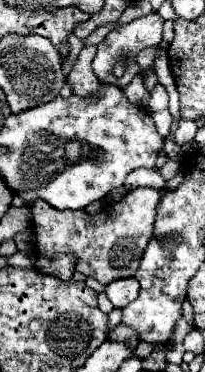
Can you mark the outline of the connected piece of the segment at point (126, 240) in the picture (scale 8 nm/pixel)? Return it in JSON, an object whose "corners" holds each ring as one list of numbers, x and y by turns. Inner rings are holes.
{"corners":[[139,187,129,191,121,201,113,203,105,211,91,215,85,209,53,209,47,201,37,199,31,205,33,213,33,233,35,233,35,251,41,257,55,257,71,253,77,257,75,271,83,273,85,277,97,279,101,285,109,285,115,279,133,277,145,245,153,235,153,221,155,221,155,207,161,195,157,189]]}

